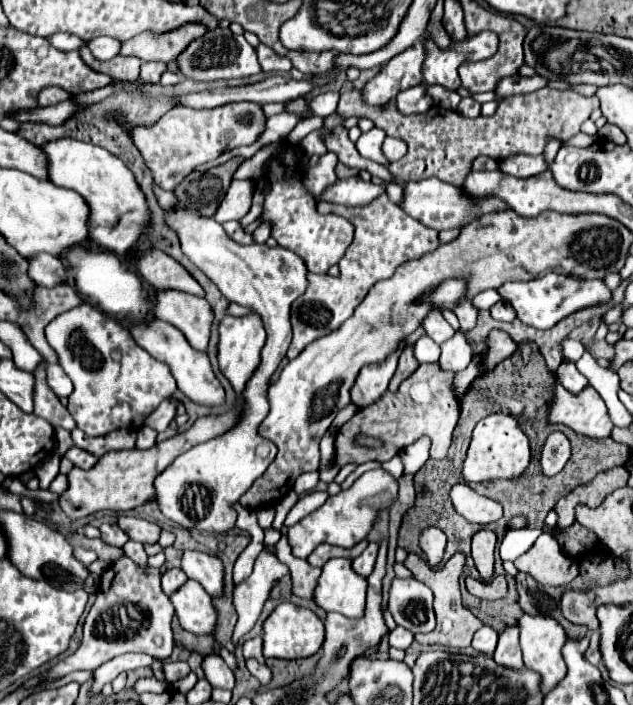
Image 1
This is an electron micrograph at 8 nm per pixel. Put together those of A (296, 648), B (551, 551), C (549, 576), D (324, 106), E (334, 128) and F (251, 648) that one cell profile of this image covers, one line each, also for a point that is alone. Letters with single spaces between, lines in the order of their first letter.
A
B C
D
E
F

